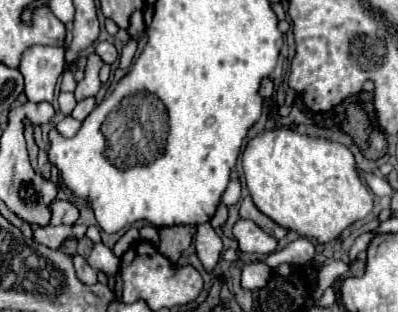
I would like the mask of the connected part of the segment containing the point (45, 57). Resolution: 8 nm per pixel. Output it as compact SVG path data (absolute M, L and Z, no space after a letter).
M34 46L22 54L20 72L24 76L24 92L30 102L52 102L54 86L62 74L64 48Z

